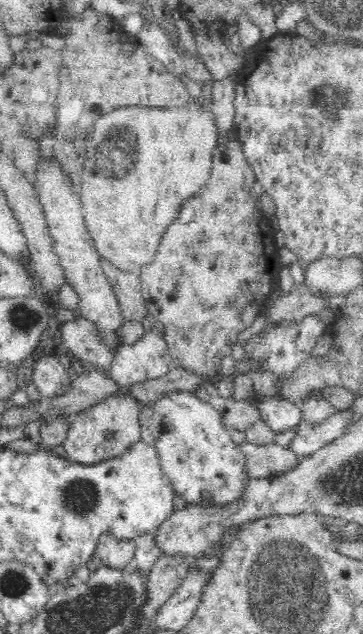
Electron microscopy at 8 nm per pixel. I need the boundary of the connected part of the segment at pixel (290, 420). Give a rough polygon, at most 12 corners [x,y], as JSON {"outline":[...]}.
{"outline":[[280,395],[257,397],[275,433],[297,431],[303,412]]}

